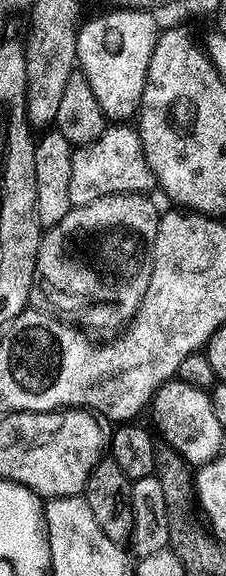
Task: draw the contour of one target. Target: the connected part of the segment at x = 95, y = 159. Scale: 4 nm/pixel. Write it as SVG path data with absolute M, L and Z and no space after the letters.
M109 126L106 127L105 132L99 138L95 138L95 142L90 144L82 144L74 147L73 157L71 158L71 198L69 199L70 205L76 206L78 204L86 204L87 202L95 202L95 198L103 198L104 196L110 196L111 194L131 194L132 192L140 192L142 194L148 193L149 187L154 187L155 179L153 177L153 170L151 166L147 164L147 158L145 157L145 150L141 145L141 136L137 132L136 127L133 126Z

